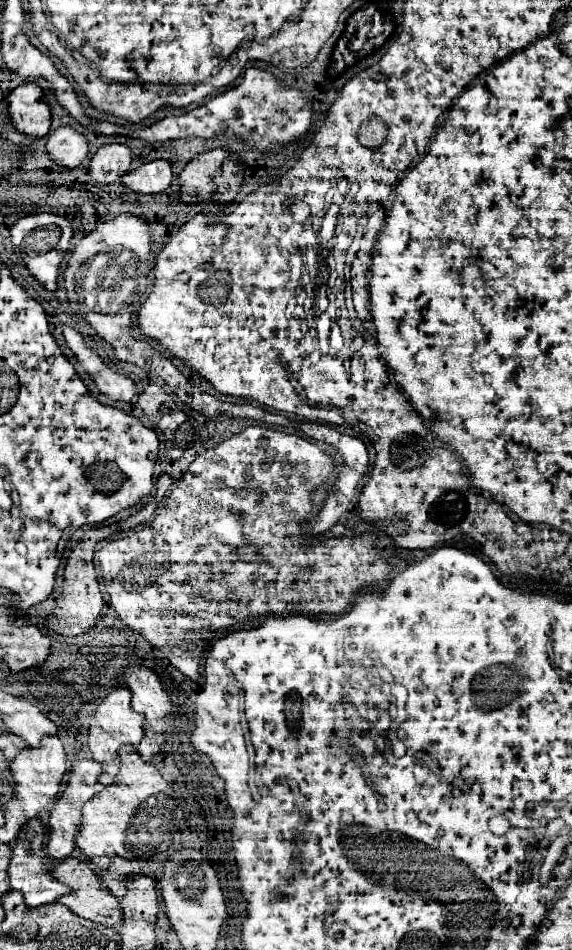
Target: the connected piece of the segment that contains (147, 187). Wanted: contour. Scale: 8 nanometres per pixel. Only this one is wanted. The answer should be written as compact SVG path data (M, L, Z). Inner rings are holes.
M153 160L147 164L141 164L133 172L127 172L121 178L121 184L127 186L131 192L139 194L161 194L171 184L171 162L165 160Z

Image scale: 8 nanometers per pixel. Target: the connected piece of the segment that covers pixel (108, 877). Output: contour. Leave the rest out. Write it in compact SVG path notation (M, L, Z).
M114 857L112 860L113 864L107 870L99 872L97 876L107 890L111 890L117 898L121 898L125 894L125 876L139 873L142 861L139 859L121 860L120 857Z

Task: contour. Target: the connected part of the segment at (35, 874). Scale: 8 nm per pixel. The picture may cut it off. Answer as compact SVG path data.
M25 844L13 848L13 860L7 868L9 890L19 890L27 908L35 908L47 902L55 902L59 896L69 894L65 884L53 880L47 870L41 868L41 856L25 852Z

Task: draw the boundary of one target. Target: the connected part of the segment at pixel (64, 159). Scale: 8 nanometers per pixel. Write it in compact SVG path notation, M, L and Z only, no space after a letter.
M59 126L47 136L47 152L51 160L61 168L77 168L89 152L87 138L75 132L71 126Z

